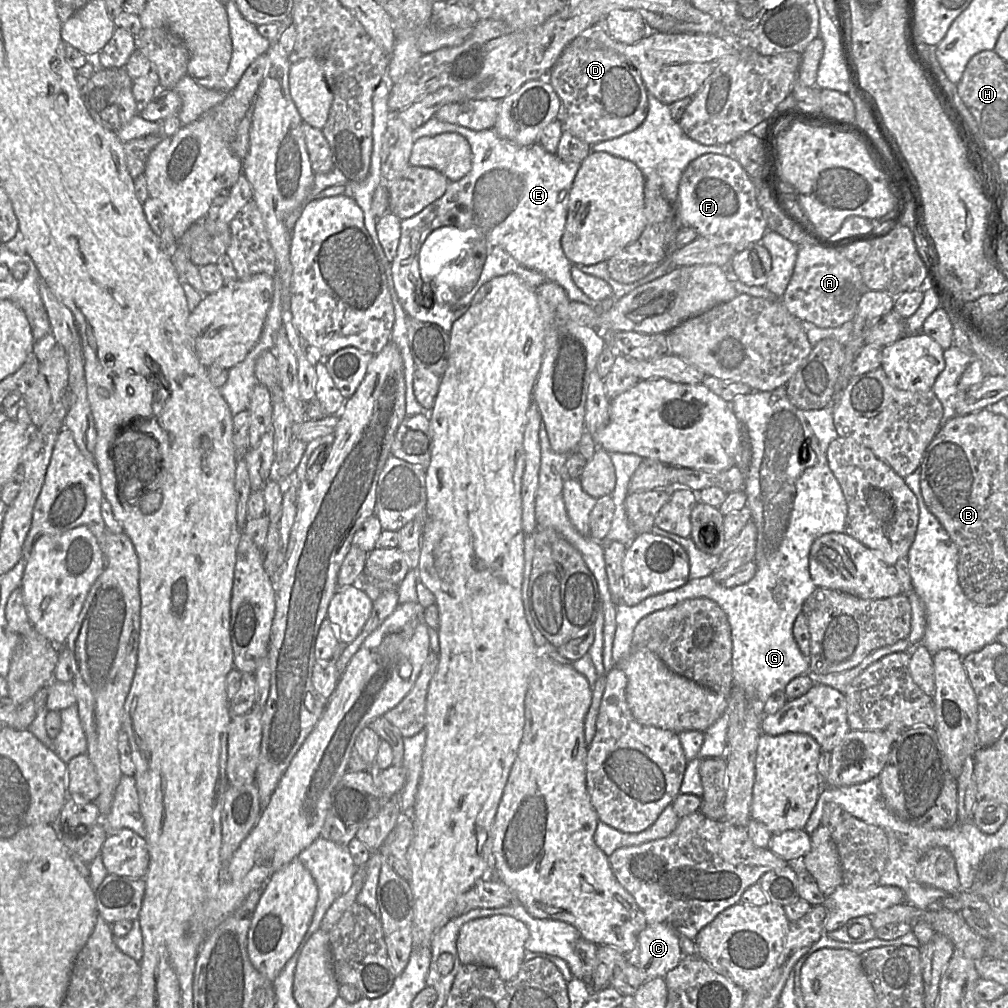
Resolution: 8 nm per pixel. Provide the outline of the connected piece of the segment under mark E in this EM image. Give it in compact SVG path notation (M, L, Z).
M436 117L430 118L424 124L414 129L412 132L412 139L415 142L421 137L436 136L441 133L448 132L458 133L468 141L471 148L471 169L460 180L448 182L445 193L439 199L426 206L416 215L401 220L400 240L396 256L391 262L391 273L395 292L405 313L418 321L437 324L449 333L452 329L453 323L468 310L475 294L482 285L497 276L503 276L510 273L517 275L531 288L537 288L539 285L547 281L557 283L565 290L570 301L584 303L592 308L597 305L597 301L590 299L574 283L571 277L571 267L574 264L572 264L572 262L566 257L561 245L561 239L567 221L569 193L581 163L565 162L556 154L547 152L539 142L529 146L521 146L500 137L494 129L474 131L458 124L442 122Z

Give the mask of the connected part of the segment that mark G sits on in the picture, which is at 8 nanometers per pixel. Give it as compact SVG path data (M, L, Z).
M781 386L770 392L752 391L737 395L731 401L731 408L739 424L746 429L752 450L751 463L745 476L744 492L747 496L746 508L749 519L757 528L756 549L753 561L756 573L747 583L725 588L716 582L711 574L718 563L718 556L700 551L690 537L683 538L653 526L651 532L673 540L687 553L689 558L689 580L683 586L661 594L650 596L635 606L613 602L604 562L604 546L590 536L580 534L571 523L563 500L561 470L570 453L556 453L551 448L545 424L541 419L539 429L540 470L535 497L535 518L537 527L550 527L558 532L581 554L588 569L594 575L604 612L603 627L603 665L606 671L621 663L632 652L632 637L637 623L645 616L678 605L686 600L707 598L716 602L726 613L731 628L732 640L732 685L741 687L747 702L757 699L765 704L770 695L784 690L795 677L809 673L809 658L802 655L794 639L792 628L805 600L817 588L809 572L809 554L812 543L827 533L845 532L848 506L841 486L829 468L827 449L832 441L839 437L833 420L833 408L826 406L819 410L800 410L788 399L786 387Z

